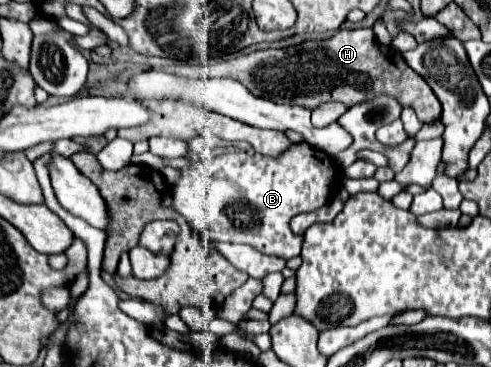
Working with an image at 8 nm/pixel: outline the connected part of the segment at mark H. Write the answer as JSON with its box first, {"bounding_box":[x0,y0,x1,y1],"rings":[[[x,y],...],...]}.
{"bounding_box":[199,29,441,123],"rings":[[[343,29],[325,41],[307,41],[287,49],[265,49],[241,55],[219,65],[199,69],[201,77],[231,77],[241,81],[253,95],[271,99],[283,105],[299,105],[315,109],[329,101],[341,101],[351,107],[371,101],[379,95],[397,99],[403,107],[415,109],[421,123],[441,119],[441,103],[425,83],[389,45],[381,45],[371,29]]]}

